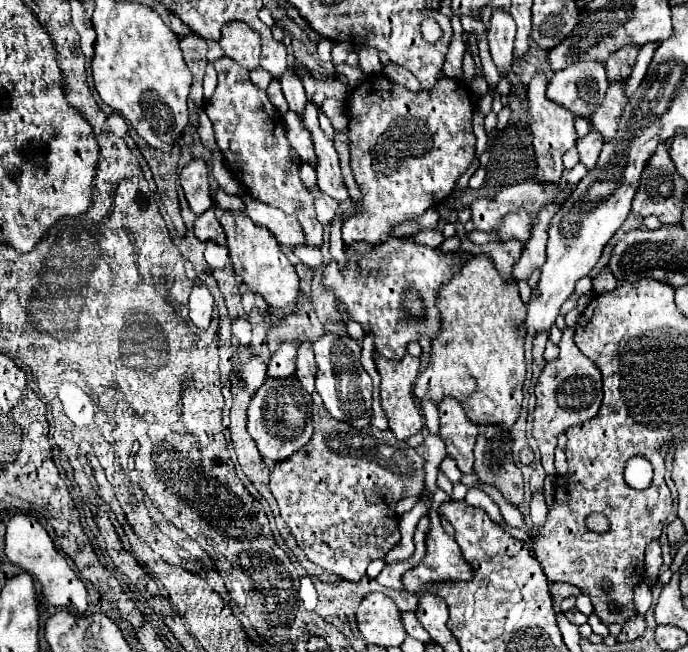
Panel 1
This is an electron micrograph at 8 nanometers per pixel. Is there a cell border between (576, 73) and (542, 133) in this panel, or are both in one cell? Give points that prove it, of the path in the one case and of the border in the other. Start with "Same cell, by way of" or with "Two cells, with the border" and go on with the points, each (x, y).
Two cells, with the border (548, 82), (546, 85), (547, 98), (555, 104), (566, 108), (566, 111), (571, 112), (574, 117)

